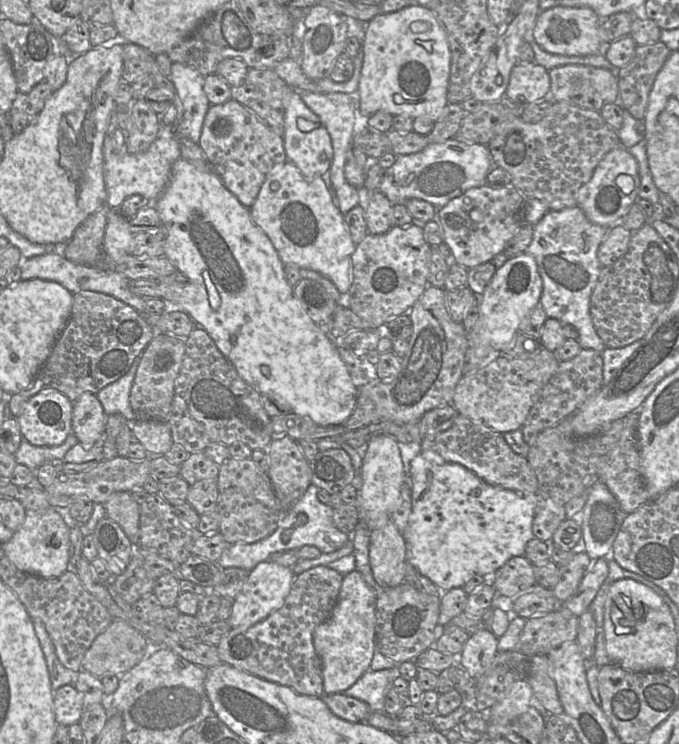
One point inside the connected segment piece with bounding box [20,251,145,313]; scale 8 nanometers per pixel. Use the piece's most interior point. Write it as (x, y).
(75, 277)

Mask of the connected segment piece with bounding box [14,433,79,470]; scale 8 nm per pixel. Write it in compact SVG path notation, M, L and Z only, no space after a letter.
M73 433L69 434L61 445L54 447L34 446L22 438L14 458L16 464L23 464L30 470L37 470L45 462L60 462L65 454L78 443Z

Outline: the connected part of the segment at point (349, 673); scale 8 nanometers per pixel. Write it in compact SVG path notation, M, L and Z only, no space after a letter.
M353 570L343 577L337 603L329 618L314 631L313 644L319 657L324 694L344 693L366 671L376 650L376 595L362 575Z

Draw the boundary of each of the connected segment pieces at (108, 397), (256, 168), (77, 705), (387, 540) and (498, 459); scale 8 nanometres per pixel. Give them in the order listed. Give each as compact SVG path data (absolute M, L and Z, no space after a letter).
M141 354L135 358L123 377L104 387L96 394L107 416L121 414L130 423L138 420L130 406L129 396L140 360Z
M233 99L210 105L198 145L228 191L248 209L254 204L268 173L287 160L284 139Z
M74 685L61 686L54 692L54 715L57 724L70 727L78 723L83 712L83 697Z
M393 521L370 532L369 561L373 578L381 588L405 582L406 543Z
M458 415L447 430L432 441L421 441L421 451L431 451L448 463L459 464L473 472L484 482L512 491L538 493L538 480L528 459L516 454L503 434Z

